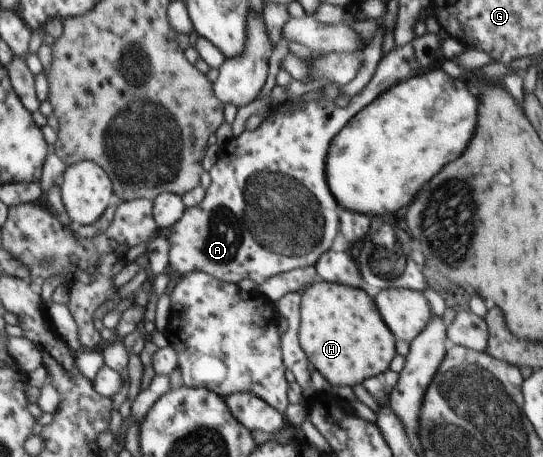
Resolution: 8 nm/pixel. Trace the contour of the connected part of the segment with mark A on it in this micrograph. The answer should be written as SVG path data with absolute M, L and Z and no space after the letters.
M432 27L419 39L382 55L371 81L353 95L347 107L303 99L301 109L293 113L277 109L257 129L245 130L221 147L217 163L209 170L211 185L203 201L187 207L181 219L169 227L167 271L183 276L203 272L233 284L247 278L263 284L273 275L315 265L331 249L340 225L340 209L327 185L331 141L383 91L431 67L441 45L435 33Z

